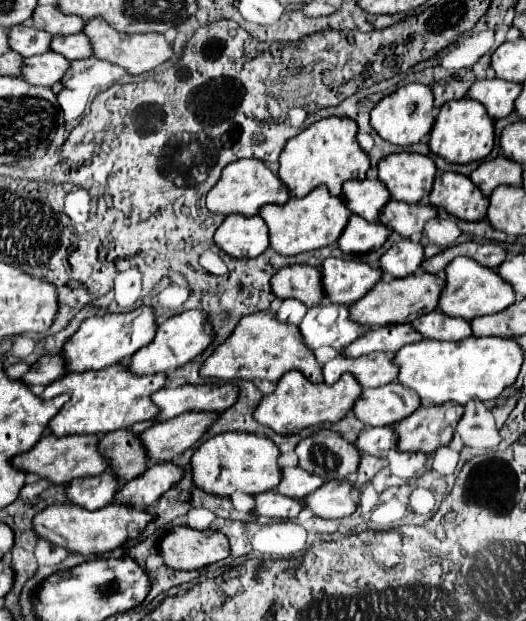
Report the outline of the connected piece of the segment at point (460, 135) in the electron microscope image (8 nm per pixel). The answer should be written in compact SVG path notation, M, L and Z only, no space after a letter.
M465 96L459 100L451 100L439 108L429 140L429 148L433 154L445 158L447 162L467 164L487 158L493 150L493 144L495 144L495 120L485 112L483 104Z

